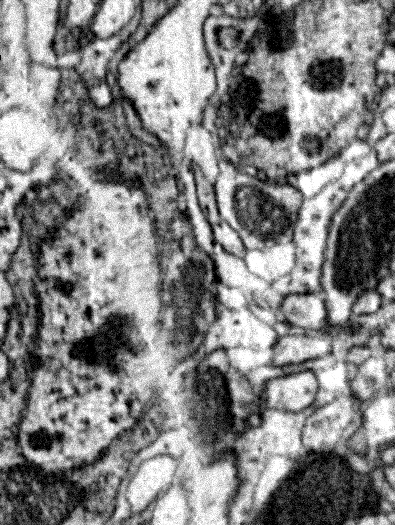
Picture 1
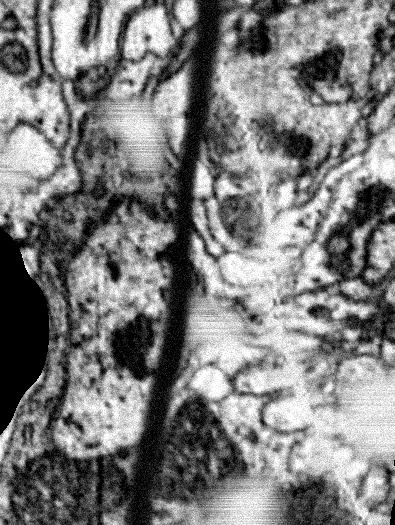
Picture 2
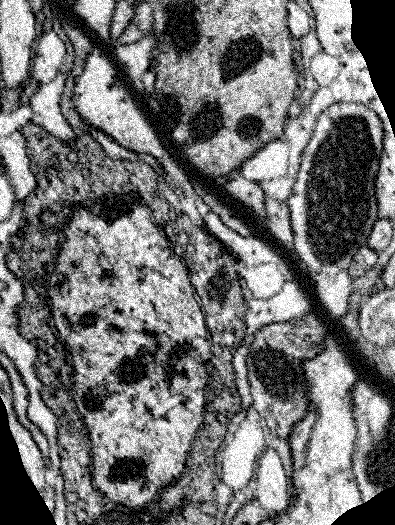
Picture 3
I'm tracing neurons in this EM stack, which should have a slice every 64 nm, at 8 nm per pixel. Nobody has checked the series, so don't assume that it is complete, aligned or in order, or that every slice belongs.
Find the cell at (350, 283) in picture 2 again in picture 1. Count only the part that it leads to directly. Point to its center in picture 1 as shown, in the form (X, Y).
(369, 303)

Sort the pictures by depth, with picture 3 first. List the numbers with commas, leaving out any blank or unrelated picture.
3, 1, 2

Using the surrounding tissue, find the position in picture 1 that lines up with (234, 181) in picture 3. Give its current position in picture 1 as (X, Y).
(283, 184)

